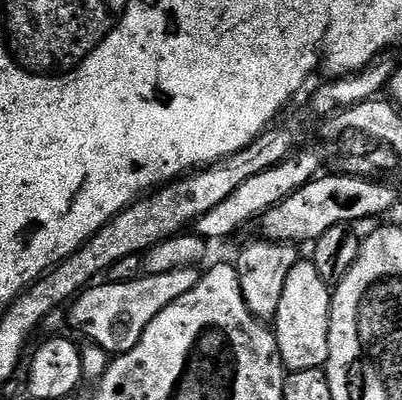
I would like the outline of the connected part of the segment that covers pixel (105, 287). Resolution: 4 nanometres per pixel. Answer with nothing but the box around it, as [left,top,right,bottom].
[67,266,201,355]

